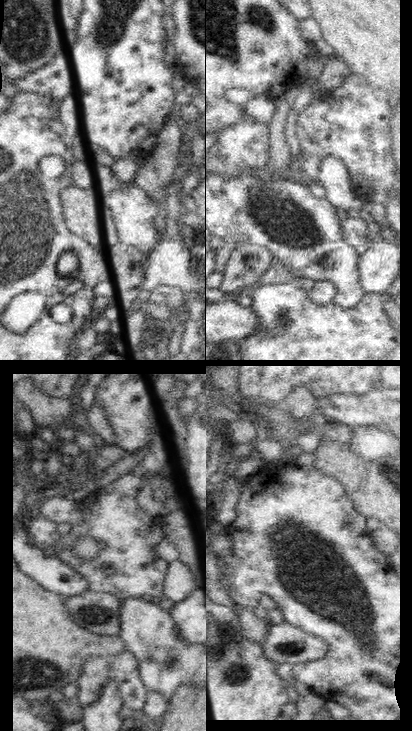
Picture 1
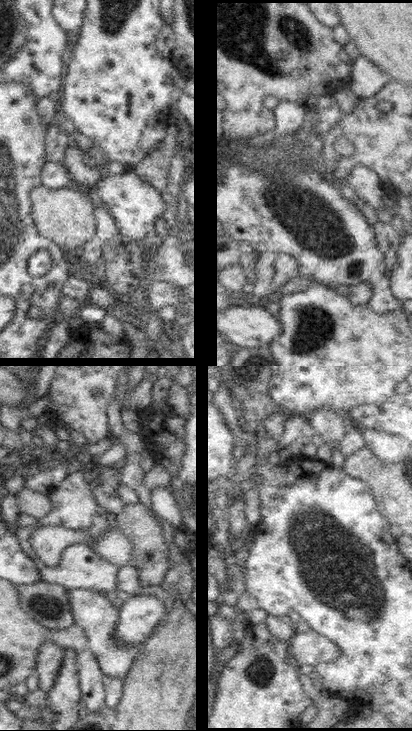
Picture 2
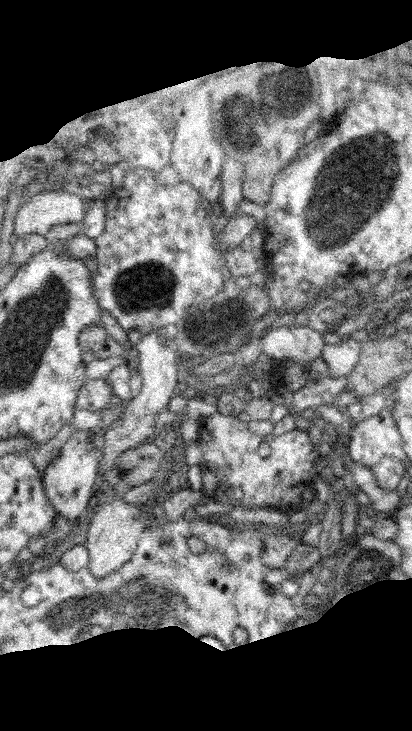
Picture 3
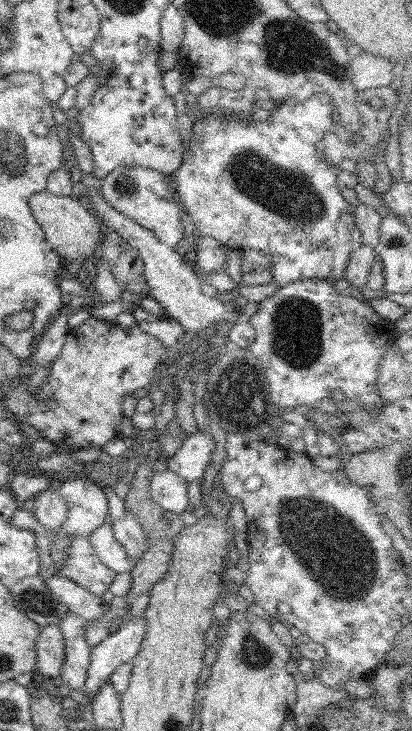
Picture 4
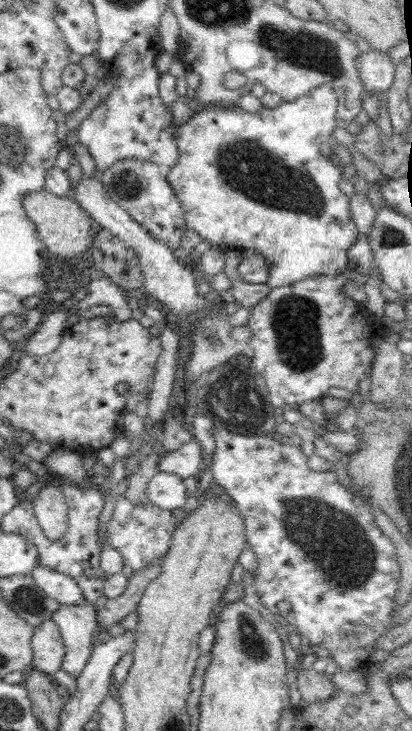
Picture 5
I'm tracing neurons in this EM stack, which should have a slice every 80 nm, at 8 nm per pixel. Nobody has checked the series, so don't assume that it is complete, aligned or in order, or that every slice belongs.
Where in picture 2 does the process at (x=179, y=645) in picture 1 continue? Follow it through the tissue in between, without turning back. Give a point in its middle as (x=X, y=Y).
(x=94, y=614)

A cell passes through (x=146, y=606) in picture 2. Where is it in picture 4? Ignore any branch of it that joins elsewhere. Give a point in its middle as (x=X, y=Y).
(x=122, y=647)

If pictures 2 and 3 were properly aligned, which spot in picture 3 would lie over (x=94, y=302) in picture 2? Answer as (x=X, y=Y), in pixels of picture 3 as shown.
(x=183, y=478)

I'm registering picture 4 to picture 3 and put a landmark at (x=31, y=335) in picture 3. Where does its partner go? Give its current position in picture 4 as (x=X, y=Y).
(x=288, y=208)

